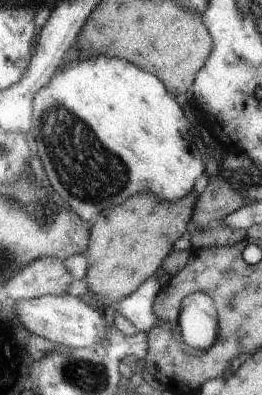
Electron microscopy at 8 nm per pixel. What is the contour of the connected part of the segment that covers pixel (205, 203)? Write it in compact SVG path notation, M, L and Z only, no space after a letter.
M220 173L208 178L204 191L197 196L189 223L196 231L205 229L244 204L242 196L230 189Z

